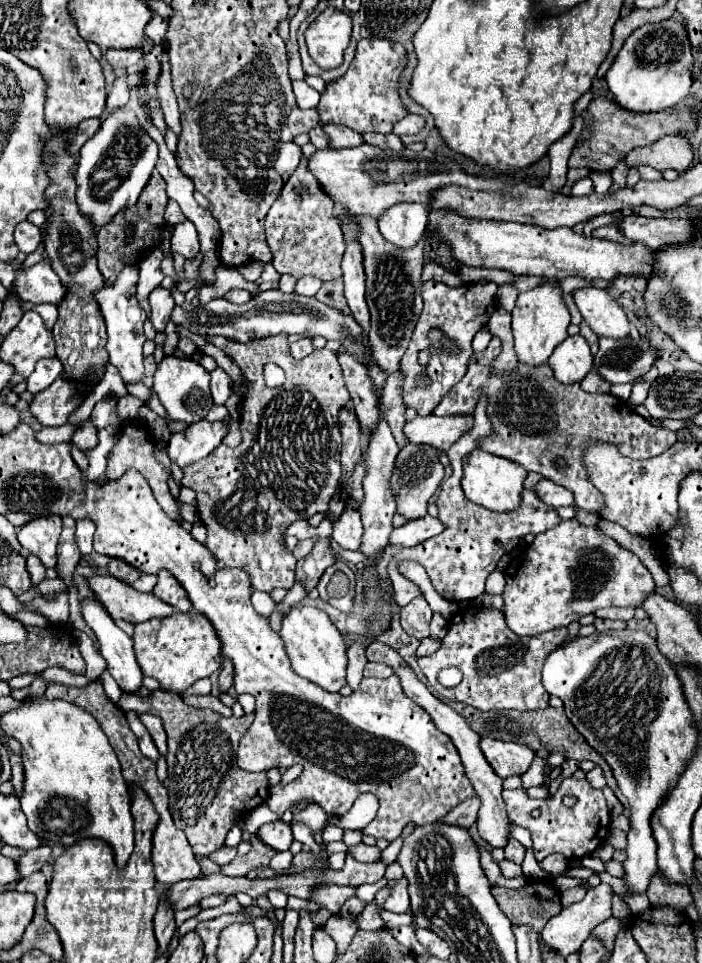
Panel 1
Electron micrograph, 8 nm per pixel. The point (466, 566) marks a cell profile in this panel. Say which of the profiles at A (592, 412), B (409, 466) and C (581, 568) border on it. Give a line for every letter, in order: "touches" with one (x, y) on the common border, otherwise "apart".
A: touches (488, 414)
B: touches (439, 488)
C: touches (548, 529)

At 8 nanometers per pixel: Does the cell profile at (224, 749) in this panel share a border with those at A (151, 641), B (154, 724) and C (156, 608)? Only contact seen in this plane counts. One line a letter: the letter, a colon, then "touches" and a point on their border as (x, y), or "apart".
A: touches (171, 691)
B: touches (162, 725)
C: apart

